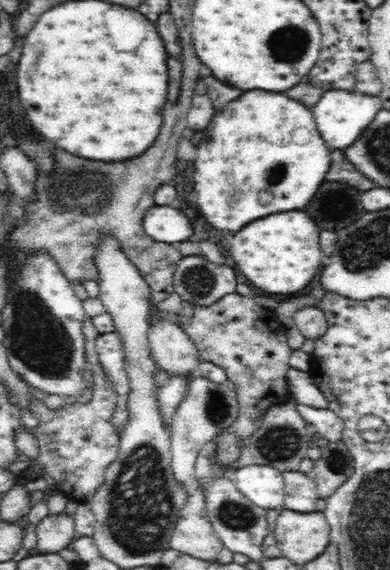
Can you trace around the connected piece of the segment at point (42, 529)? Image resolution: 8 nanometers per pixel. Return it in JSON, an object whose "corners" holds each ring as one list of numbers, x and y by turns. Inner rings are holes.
{"corners":[[66,512,48,514,36,527,38,537,34,553,50,554,66,549,75,538,74,517]]}

